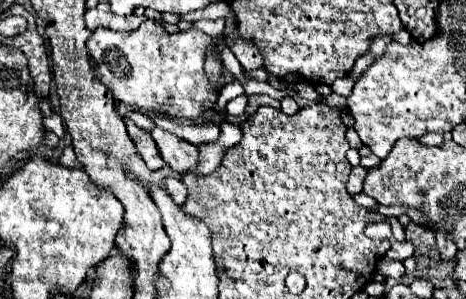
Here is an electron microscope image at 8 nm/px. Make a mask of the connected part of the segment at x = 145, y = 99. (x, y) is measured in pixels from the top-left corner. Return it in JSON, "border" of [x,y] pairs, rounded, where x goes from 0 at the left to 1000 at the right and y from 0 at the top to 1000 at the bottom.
{"border":[[[311,64],[298,97],[242,110],[212,90],[187,137],[187,164],[208,211],[212,264],[238,298],[247,338],[337,371],[376,398],[423,398],[436,371],[461,365],[470,284],[453,278],[436,237],[444,171],[457,130],[436,104],[406,97],[363,117],[337,70]]]}

